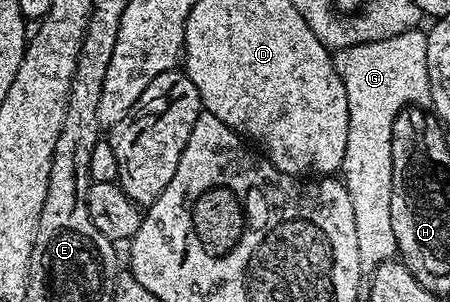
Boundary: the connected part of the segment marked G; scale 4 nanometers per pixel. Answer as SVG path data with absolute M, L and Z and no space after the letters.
M416 28L385 40L353 44L333 54L335 71L341 76L341 84L345 84L345 100L349 100L349 140L345 144L341 181L349 192L349 200L353 200L359 264L367 272L382 262L392 261L397 254L390 224L393 122L407 106L430 107L426 47L426 33Z

